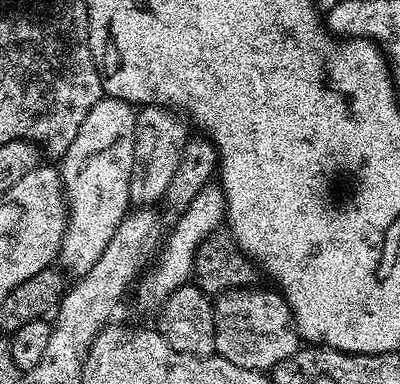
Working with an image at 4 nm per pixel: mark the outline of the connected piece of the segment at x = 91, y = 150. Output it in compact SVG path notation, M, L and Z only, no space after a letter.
M103 97L92 105L88 117L84 117L84 125L80 125L80 133L76 133L76 141L68 145L62 156L60 170L67 213L66 232L57 262L67 276L81 277L92 269L108 241L112 241L112 233L116 233L120 221L131 210L130 182L135 141L135 108L119 99Z

